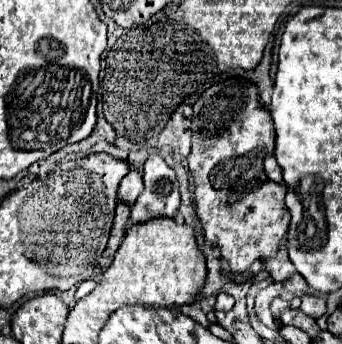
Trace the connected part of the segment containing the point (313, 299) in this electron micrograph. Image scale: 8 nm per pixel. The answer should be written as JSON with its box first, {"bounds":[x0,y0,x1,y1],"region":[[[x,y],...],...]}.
{"bounds":[301,294,325,318],"region":[[[305,294],[303,296],[303,304],[301,304],[301,310],[311,316],[311,318],[319,318],[325,314],[325,298],[319,298],[319,296],[311,296],[311,294]]]}

